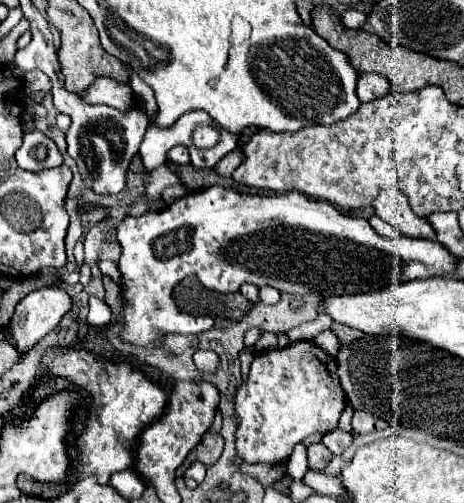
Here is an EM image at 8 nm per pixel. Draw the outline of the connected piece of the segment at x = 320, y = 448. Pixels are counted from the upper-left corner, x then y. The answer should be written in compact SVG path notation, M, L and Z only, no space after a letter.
M323 442L307 446L307 460L309 460L311 470L315 470L315 472L323 470L331 462L331 458L333 458L333 454L329 452L329 448Z

